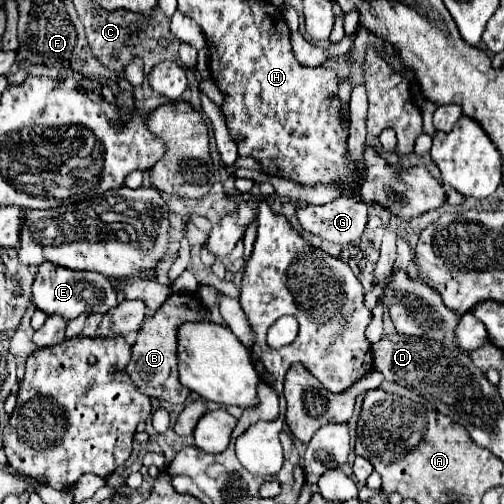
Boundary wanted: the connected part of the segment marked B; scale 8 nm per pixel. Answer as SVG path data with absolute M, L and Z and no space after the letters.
M175 293L155 311L155 315L143 321L137 333L137 341L133 345L131 363L127 365L127 373L135 379L135 385L139 387L139 391L143 391L149 397L169 401L173 405L185 403L189 389L181 385L179 373L177 373L177 345L179 345L177 333L179 333L179 325L193 323L193 321L205 321L205 319L209 319L209 311L207 307L201 305L201 301L195 295Z

